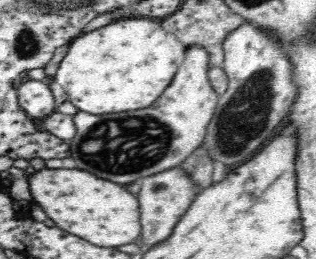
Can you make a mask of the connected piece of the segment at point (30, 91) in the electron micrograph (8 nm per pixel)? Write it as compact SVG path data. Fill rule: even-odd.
M32 79L21 84L17 93L19 107L36 122L54 113L54 97L45 82Z

